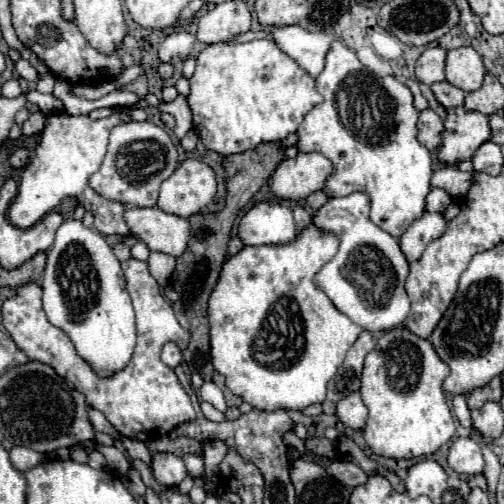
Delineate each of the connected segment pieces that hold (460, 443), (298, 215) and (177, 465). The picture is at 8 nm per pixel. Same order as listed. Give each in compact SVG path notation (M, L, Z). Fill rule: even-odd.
M456 438L448 452L448 466L458 474L484 474L482 448L474 438Z
M302 206L292 208L293 216L296 221L298 231L304 230L311 223L311 216Z
M152 454L150 466L154 478L166 488L174 488L176 484L180 484L180 480L188 476L182 458L176 454Z

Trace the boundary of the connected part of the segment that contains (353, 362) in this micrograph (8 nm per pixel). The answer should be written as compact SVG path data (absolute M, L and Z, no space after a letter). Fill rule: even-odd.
M362 330L358 340L348 350L344 364L338 368L336 376L328 382L328 396L322 402L322 408L324 408L326 414L334 414L338 400L348 396L352 390L360 388L360 376L362 376L362 368L364 368L364 358L374 348L376 348L374 334L368 332L368 330Z

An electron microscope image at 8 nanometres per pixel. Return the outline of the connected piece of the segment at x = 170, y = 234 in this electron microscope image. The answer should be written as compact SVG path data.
M126 208L124 220L134 236L138 236L152 252L178 258L190 240L188 220L166 214L160 208Z

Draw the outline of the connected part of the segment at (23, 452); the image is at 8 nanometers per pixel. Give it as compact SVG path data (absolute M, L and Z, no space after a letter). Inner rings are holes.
M14 446L10 450L10 462L18 472L26 472L28 468L34 468L36 464L40 464L44 458L44 454L40 452L32 452L26 446Z

